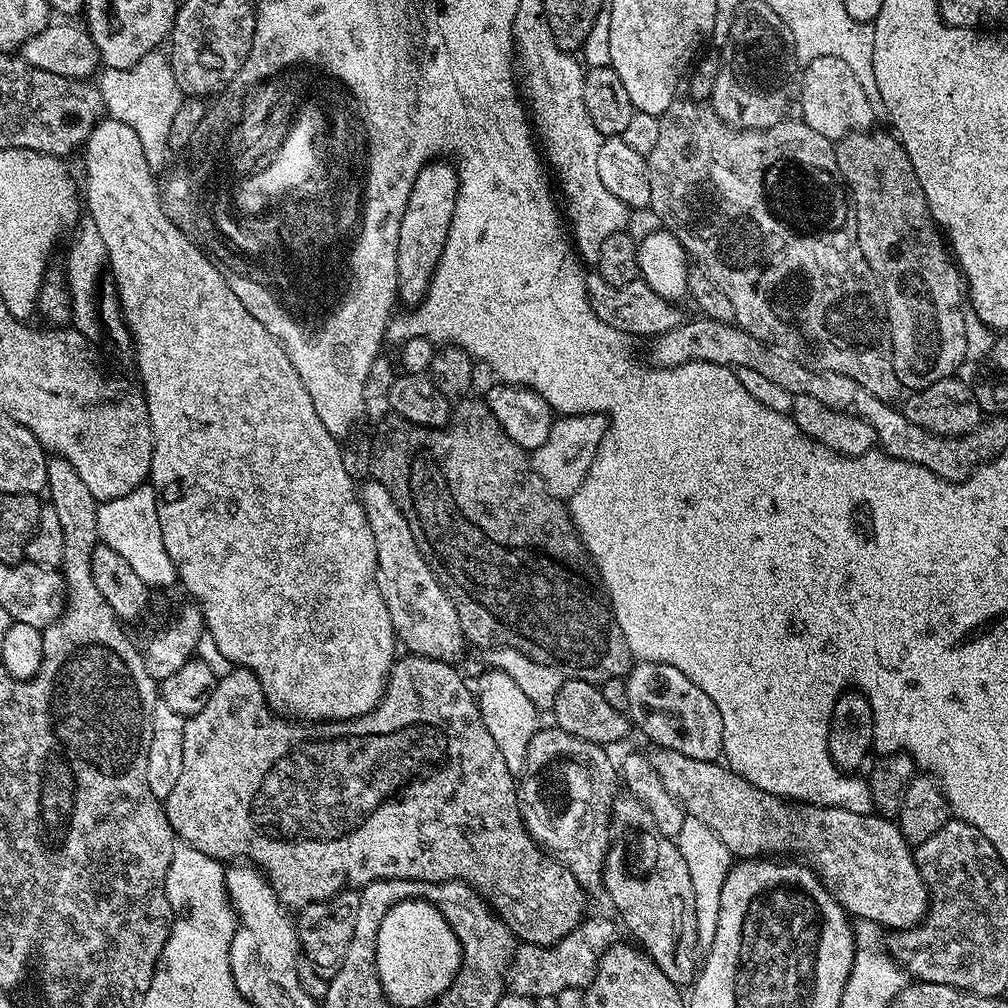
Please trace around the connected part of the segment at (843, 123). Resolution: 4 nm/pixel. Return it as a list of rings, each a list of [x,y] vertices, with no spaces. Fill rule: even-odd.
[[[814,58],[803,65],[804,77],[800,80],[800,112],[804,124],[822,138],[833,142],[851,132],[867,132],[877,123],[870,98],[866,98],[854,70],[842,58]]]

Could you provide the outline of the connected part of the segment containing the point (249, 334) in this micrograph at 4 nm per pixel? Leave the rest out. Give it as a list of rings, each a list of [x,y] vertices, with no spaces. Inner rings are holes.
[[[104,118],[96,123],[86,144],[82,148],[82,155],[85,162],[85,172],[82,179],[82,194],[86,199],[86,212],[94,218],[98,231],[102,234],[105,242],[105,254],[107,256],[107,267],[111,270],[112,276],[116,279],[115,295],[120,301],[120,311],[124,314],[124,321],[128,326],[128,331],[132,334],[134,353],[136,352],[136,368],[140,371],[139,383],[142,385],[144,400],[148,403],[148,413],[150,414],[150,426],[152,427],[152,471],[150,473],[150,483],[156,491],[156,505],[158,506],[158,526],[162,526],[162,542],[166,542],[166,554],[170,554],[170,562],[174,562],[179,583],[184,583],[184,588],[189,592],[191,599],[200,605],[200,611],[204,613],[204,626],[207,635],[214,638],[214,642],[222,649],[222,654],[230,658],[233,666],[249,668],[258,678],[258,682],[264,687],[264,693],[268,699],[268,705],[275,708],[281,716],[295,718],[301,722],[315,722],[318,720],[349,720],[355,716],[361,716],[367,712],[373,712],[380,704],[380,699],[384,696],[384,688],[388,685],[388,672],[398,659],[398,641],[396,631],[390,622],[390,610],[386,610],[386,602],[376,585],[376,547],[374,546],[374,536],[370,534],[370,522],[366,518],[366,510],[360,501],[357,481],[352,481],[352,476],[348,473],[348,468],[344,465],[344,456],[340,453],[342,448],[341,441],[335,440],[322,426],[322,418],[318,418],[318,413],[314,411],[314,402],[310,402],[310,394],[306,394],[306,386],[302,386],[302,378],[298,370],[290,362],[290,358],[284,353],[284,348],[275,336],[269,334],[266,326],[238,302],[238,294],[230,290],[227,285],[227,278],[223,271],[216,269],[212,265],[209,254],[203,247],[186,238],[186,235],[167,217],[163,210],[161,200],[161,185],[158,183],[157,173],[146,162],[146,154],[142,154],[142,145],[138,143],[134,130],[126,126],[126,122],[118,122],[111,118]]]

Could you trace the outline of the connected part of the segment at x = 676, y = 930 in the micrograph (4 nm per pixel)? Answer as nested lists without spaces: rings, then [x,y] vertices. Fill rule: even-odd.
[[[631,794],[621,795],[612,801],[610,817],[610,843],[604,859],[603,891],[608,891],[612,904],[616,907],[615,915],[632,931],[631,939],[677,986],[688,986],[695,981],[698,971],[698,956],[701,951],[698,942],[698,914],[694,914],[694,886],[690,882],[690,870],[686,858],[678,850],[673,837],[658,830],[658,822],[648,813],[646,806]]]

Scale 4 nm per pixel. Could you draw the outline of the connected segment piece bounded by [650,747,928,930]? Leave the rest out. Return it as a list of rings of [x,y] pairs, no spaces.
[[[657,747],[654,752],[650,759],[662,782],[666,782],[666,790],[674,794],[687,815],[710,826],[710,830],[714,830],[714,834],[718,834],[718,838],[722,838],[724,845],[732,851],[733,857],[772,858],[777,854],[788,854],[784,852],[797,852],[800,855],[797,857],[807,861],[849,917],[869,919],[885,930],[914,928],[923,921],[928,912],[928,887],[922,882],[922,874],[918,874],[913,845],[900,833],[900,825],[895,819],[879,814],[867,816],[858,810],[852,809],[851,812],[848,808],[832,808],[836,806],[819,808],[813,802],[800,807],[787,799],[758,790],[758,786],[746,782],[746,778],[723,763],[686,758],[686,754],[678,754],[678,750],[669,748]]]

